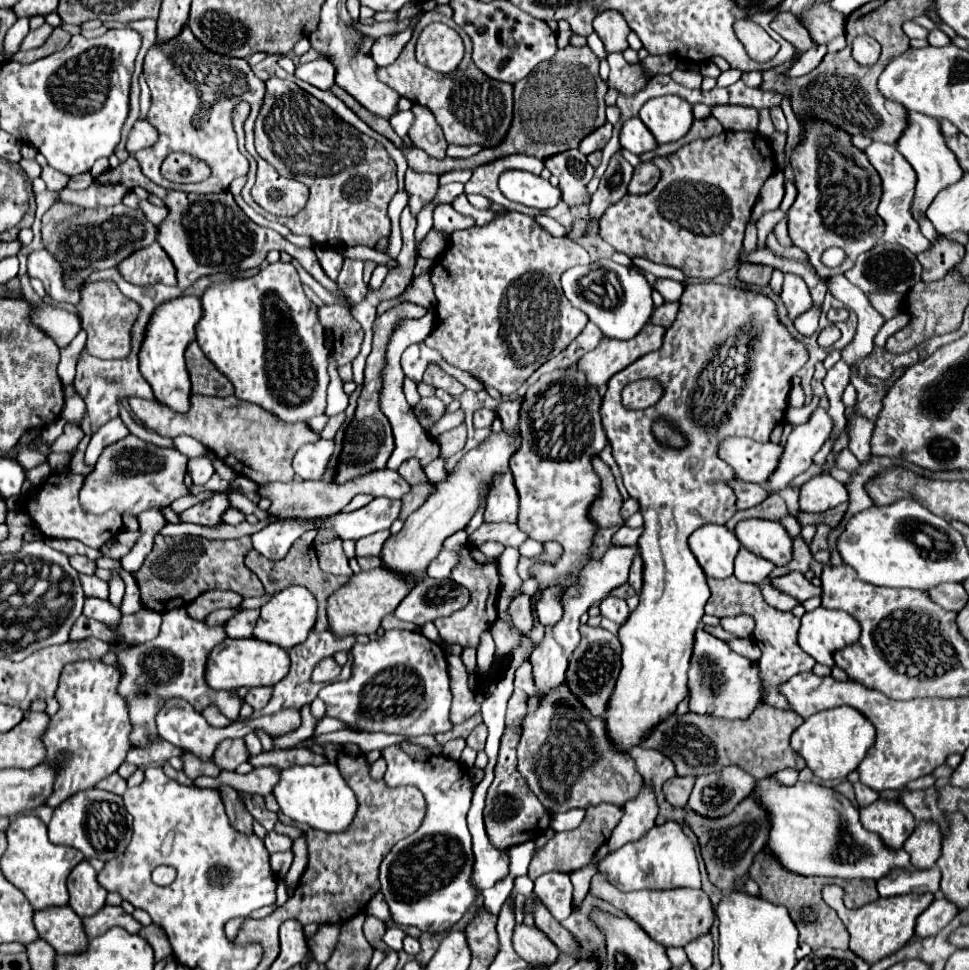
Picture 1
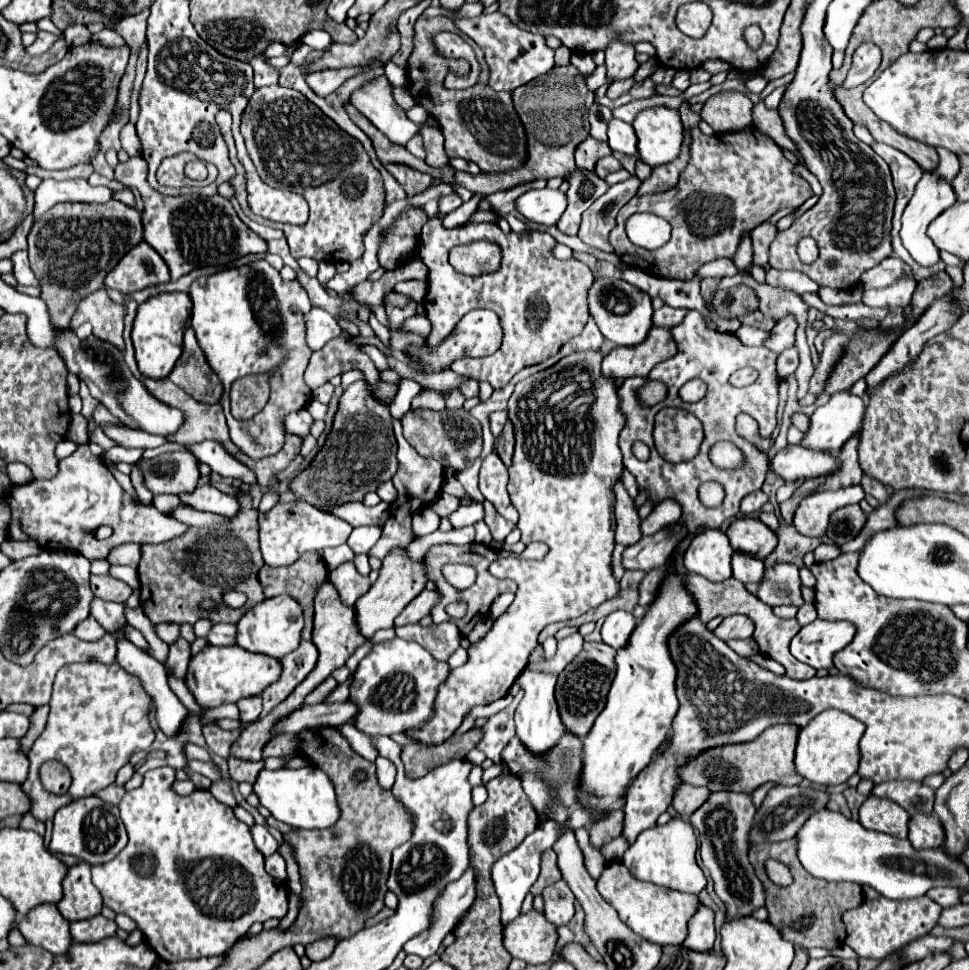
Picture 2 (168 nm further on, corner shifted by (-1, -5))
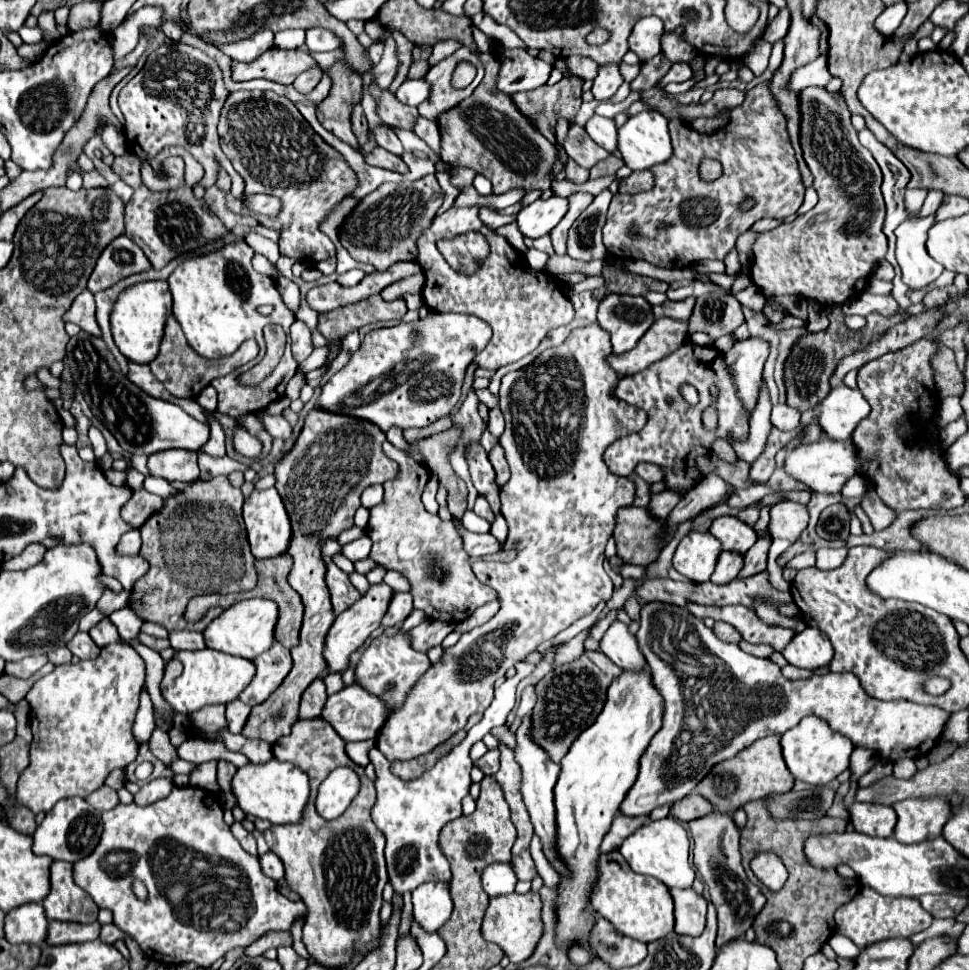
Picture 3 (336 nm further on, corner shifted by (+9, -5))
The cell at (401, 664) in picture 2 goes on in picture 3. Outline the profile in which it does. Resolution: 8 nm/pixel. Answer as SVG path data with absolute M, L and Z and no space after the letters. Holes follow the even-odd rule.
M400 631L392 637L382 635L370 643L370 647L364 651L356 667L356 681L364 685L364 689L368 689L370 693L386 699L386 705L390 705L390 713L392 713L394 709L398 709L398 705L402 705L408 689L414 687L414 681L418 681L418 677L422 677L422 673L426 673L430 665L432 663L428 655L416 651L410 643L410 635L406 631Z

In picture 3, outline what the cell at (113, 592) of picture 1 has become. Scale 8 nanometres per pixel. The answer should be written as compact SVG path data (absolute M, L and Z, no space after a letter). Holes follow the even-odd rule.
M144 691L144 693L140 695L140 707L138 707L138 713L136 713L134 727L132 727L132 733L134 733L134 739L136 739L138 747L150 741L152 731L154 731L154 719L152 719L152 701L150 701L148 693Z

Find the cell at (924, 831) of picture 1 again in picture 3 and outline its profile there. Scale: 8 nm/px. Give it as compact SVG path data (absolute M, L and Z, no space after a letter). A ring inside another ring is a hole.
M912 797L892 805L898 823L894 837L902 843L920 843L942 835L944 823L950 819L950 805L944 797Z

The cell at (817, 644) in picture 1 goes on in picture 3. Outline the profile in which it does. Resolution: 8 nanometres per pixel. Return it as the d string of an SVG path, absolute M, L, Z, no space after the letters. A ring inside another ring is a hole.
M806 627L802 633L792 637L792 641L784 647L782 655L790 665L814 671L830 663L832 651L834 649L830 647L830 639L822 631Z

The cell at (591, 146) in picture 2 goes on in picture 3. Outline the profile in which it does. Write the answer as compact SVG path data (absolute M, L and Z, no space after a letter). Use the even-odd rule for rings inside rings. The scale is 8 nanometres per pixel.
M570 159L568 165L566 165L566 181L584 183L584 181L588 181L588 171L582 169L580 165L576 165L576 163Z

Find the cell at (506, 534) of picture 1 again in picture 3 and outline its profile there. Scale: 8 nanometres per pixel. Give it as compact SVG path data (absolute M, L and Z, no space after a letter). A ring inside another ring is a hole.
M478 497L478 499L476 499L474 513L480 515L480 517L484 517L484 519L488 519L490 523L492 523L492 519L494 519L494 513L492 513L492 509L490 509L490 505L488 505L488 501L486 501L484 497Z

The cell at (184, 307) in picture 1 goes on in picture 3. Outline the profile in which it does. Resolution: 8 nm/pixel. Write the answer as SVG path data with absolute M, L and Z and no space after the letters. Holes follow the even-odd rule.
M144 281L124 289L110 313L110 329L116 347L134 363L150 363L158 355L164 323L172 315L172 295L166 281Z

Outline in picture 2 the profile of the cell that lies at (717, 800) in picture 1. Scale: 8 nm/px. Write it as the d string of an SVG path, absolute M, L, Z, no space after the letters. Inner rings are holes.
M716 791L690 817L690 825L700 837L700 855L712 875L714 891L726 905L726 919L750 915L756 907L764 905L762 883L748 861L748 829L754 813L756 807L748 793Z

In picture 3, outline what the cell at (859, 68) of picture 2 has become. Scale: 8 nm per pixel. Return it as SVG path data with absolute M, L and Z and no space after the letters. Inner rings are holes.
M808 87L800 91L800 111L800 143L804 149L804 159L814 175L818 203L812 211L798 215L792 223L782 223L776 229L758 235L758 239L754 241L754 263L750 275L752 283L760 289L766 299L778 295L796 295L816 301L822 307L844 305L866 289L872 267L880 259L884 259L888 251L888 237L882 231L886 215L884 199L880 193L882 171L874 161L872 153L860 145L858 133L850 121L850 111L846 109L844 97L840 93L832 95L826 89Z

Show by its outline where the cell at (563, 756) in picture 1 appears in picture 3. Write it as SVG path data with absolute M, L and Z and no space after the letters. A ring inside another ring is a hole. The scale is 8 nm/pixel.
M492 749L492 751L488 751L484 757L480 757L474 765L476 765L478 769L482 769L484 775L494 775L494 773L498 771L498 767L500 767L498 755L500 755L500 751L498 751L498 749Z

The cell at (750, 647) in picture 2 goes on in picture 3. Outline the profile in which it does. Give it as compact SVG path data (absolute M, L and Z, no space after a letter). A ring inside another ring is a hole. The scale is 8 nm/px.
M742 641L740 647L742 647L746 653L754 655L754 657L770 657L770 655L774 653L774 647L770 647L770 645L750 645L750 643Z

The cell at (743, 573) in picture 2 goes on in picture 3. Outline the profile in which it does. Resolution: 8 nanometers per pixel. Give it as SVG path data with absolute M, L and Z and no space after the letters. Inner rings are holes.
M722 551L720 557L718 557L718 563L716 563L716 571L712 573L710 581L716 583L716 585L730 583L730 581L736 579L738 571L742 569L742 565L744 565L744 557L740 553Z

